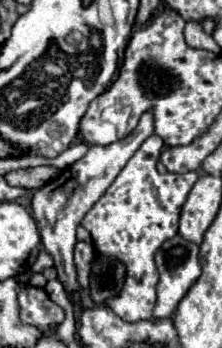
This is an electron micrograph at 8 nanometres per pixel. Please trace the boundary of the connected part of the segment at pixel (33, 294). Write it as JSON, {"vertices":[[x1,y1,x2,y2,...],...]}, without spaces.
{"vertices":[[22,285,22,291,18,295,18,303,22,309,22,321,40,327,42,331,50,327,58,327,58,323,64,321,64,311,58,307,50,297,46,295,44,289,32,287,32,285]]}

